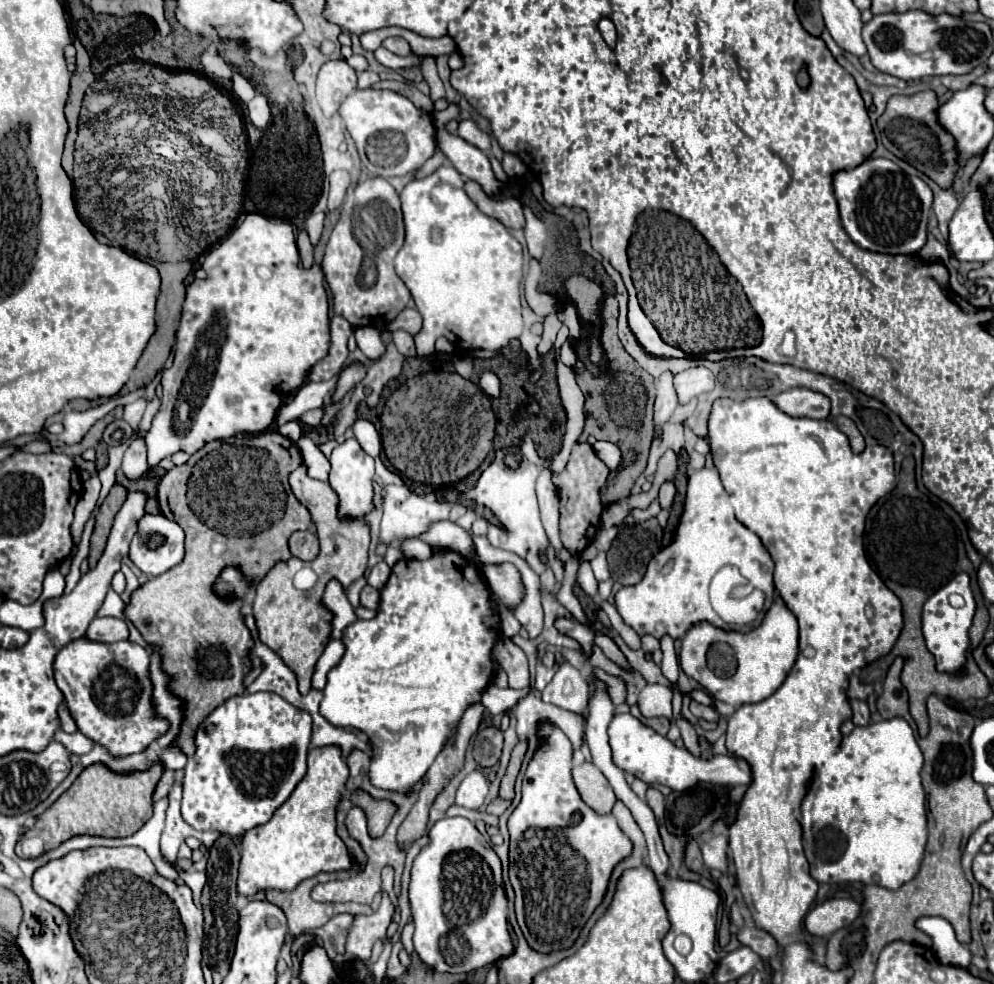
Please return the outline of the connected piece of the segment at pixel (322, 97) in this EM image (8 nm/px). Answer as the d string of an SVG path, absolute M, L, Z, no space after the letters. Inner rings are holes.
M345 59L323 63L317 75L317 101L325 117L337 113L343 99L357 87L357 73Z

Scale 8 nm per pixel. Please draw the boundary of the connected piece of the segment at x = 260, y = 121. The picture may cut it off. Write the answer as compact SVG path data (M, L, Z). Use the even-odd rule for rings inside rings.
M257 95L251 103L247 103L247 109L249 109L251 121L253 121L257 127L267 125L267 121L269 121L269 107L267 107L267 101L265 101L263 95Z

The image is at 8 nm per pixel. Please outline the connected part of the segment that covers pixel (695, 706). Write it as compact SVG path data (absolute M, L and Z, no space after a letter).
M691 701L691 707L689 707L689 709L691 713L693 713L695 717L699 717L699 719L705 719L705 721L717 721L717 719L719 719L719 715L715 713L715 709L705 707L705 705L701 705L701 703Z

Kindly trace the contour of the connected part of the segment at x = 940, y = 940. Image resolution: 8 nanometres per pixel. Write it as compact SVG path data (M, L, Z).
M921 917L917 921L917 927L927 933L933 939L933 951L943 965L955 965L955 967L969 967L971 953L965 945L961 945L955 939L953 927L943 917Z

